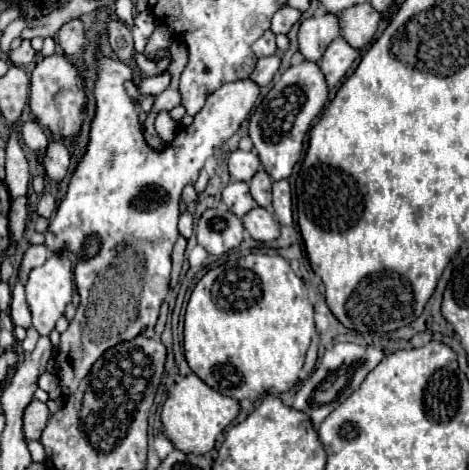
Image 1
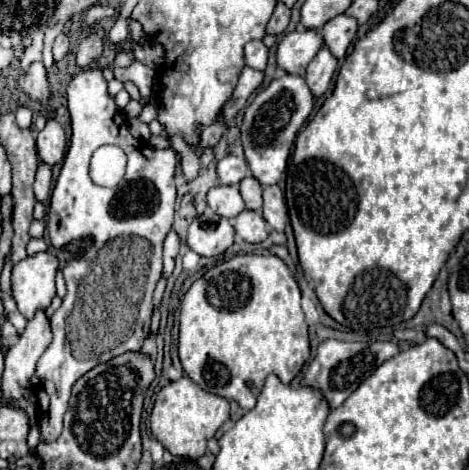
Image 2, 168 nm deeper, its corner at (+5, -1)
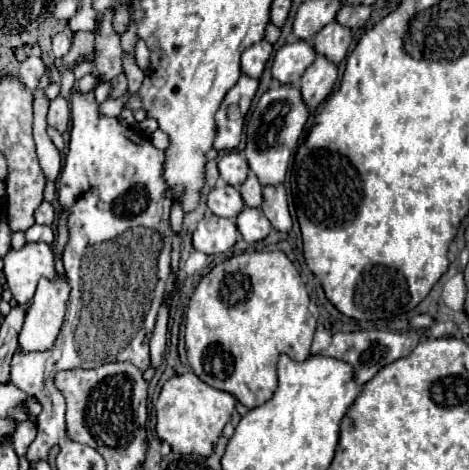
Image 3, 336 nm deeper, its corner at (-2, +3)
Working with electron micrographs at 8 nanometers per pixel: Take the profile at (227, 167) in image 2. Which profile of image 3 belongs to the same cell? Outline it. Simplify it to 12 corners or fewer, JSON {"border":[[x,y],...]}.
{"border":[[236,151],[218,161],[226,183],[240,187],[248,177],[248,161]]}

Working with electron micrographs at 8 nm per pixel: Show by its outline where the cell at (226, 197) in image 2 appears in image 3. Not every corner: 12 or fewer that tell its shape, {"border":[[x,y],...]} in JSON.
{"border":[[218,185],[208,207],[218,217],[236,219],[244,199],[236,187]]}

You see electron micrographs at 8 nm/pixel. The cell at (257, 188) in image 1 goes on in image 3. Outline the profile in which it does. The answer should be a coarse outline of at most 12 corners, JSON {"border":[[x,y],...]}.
{"border":[[254,173],[240,187],[248,207],[260,207],[262,185]]}

